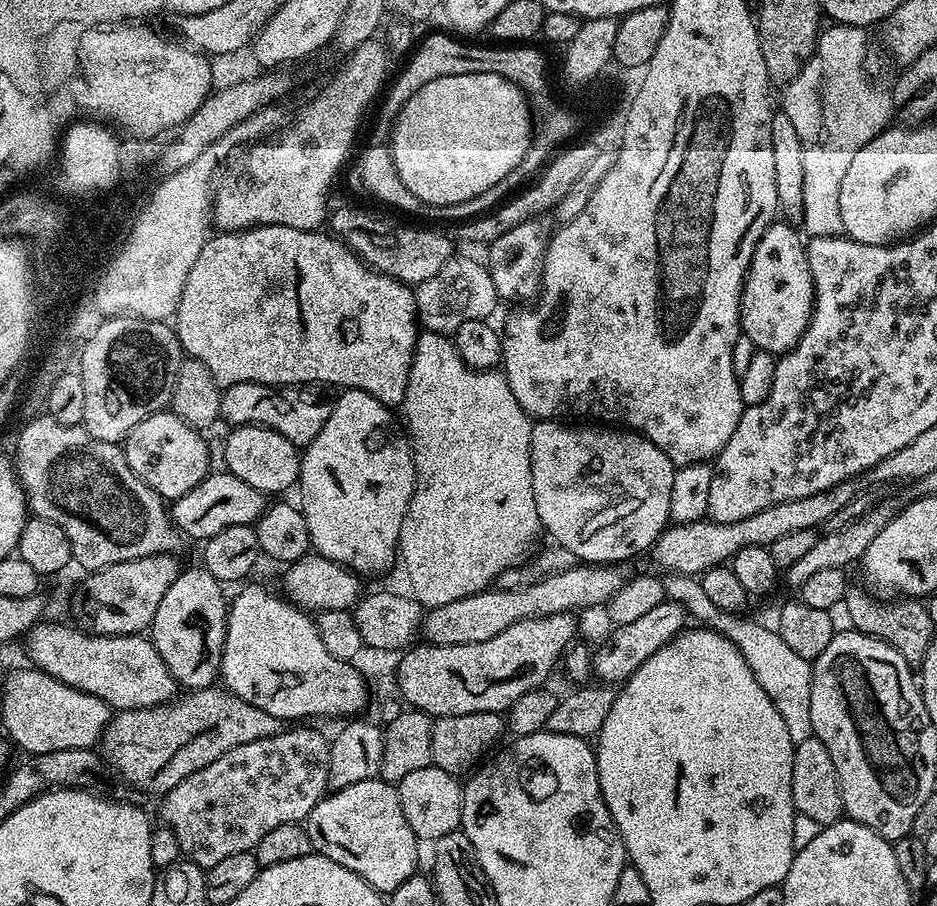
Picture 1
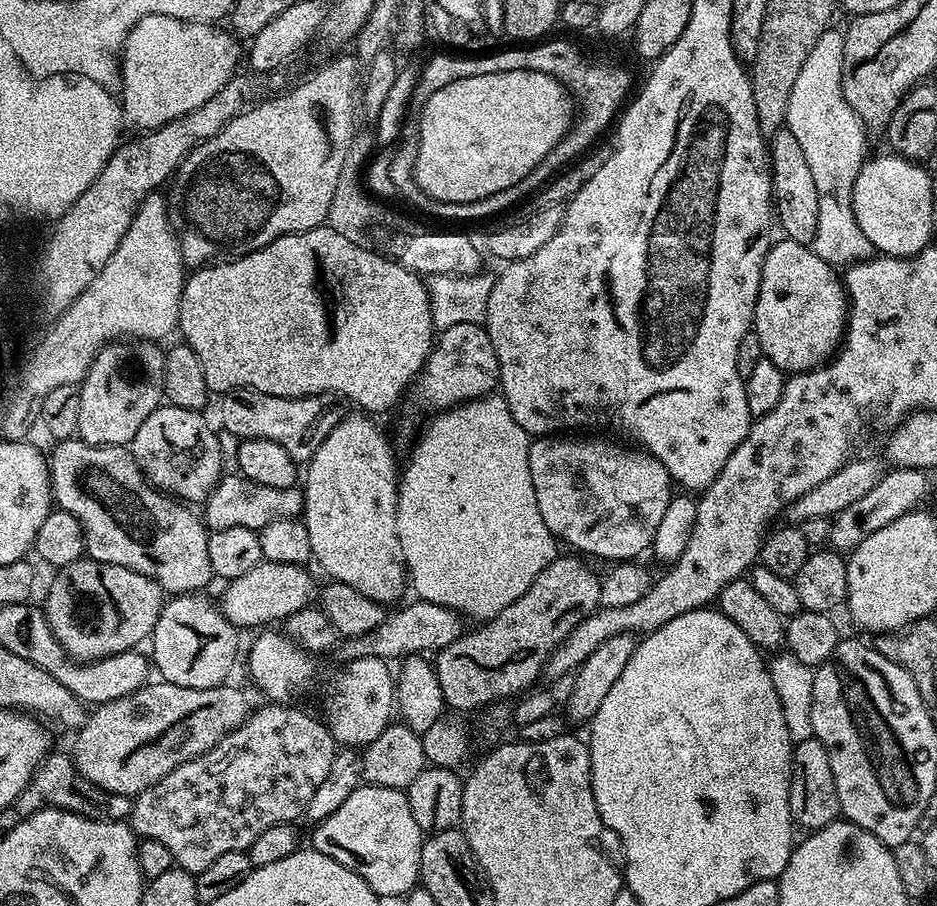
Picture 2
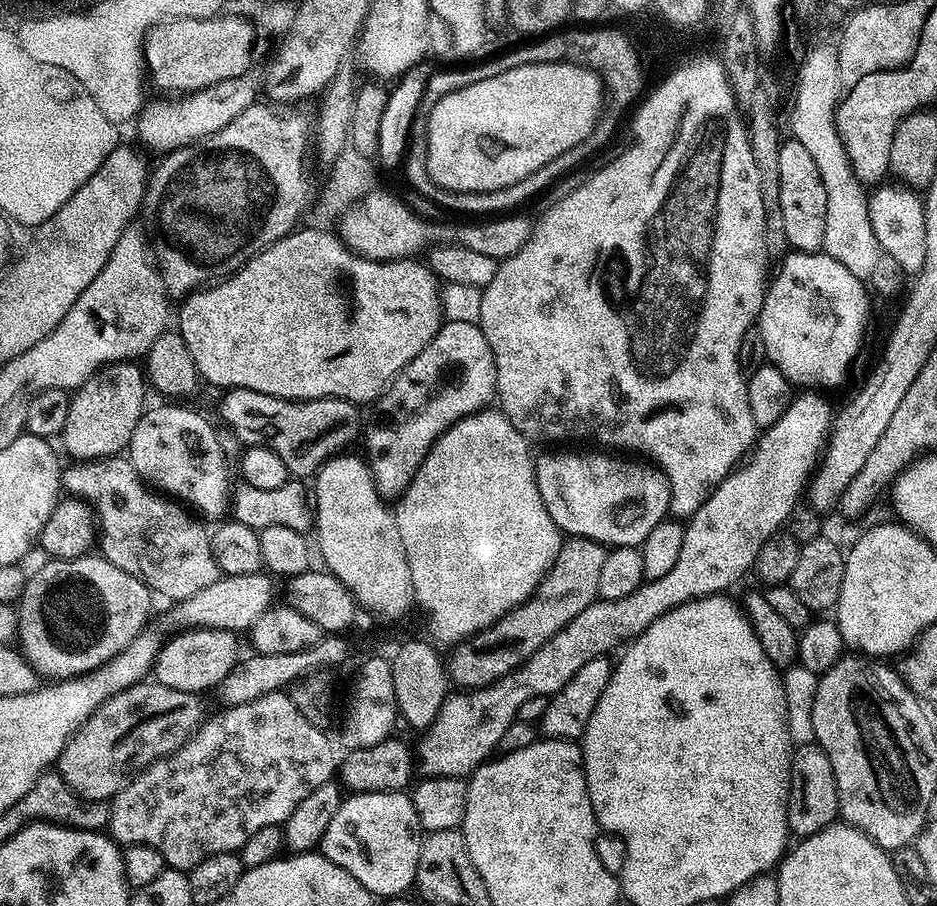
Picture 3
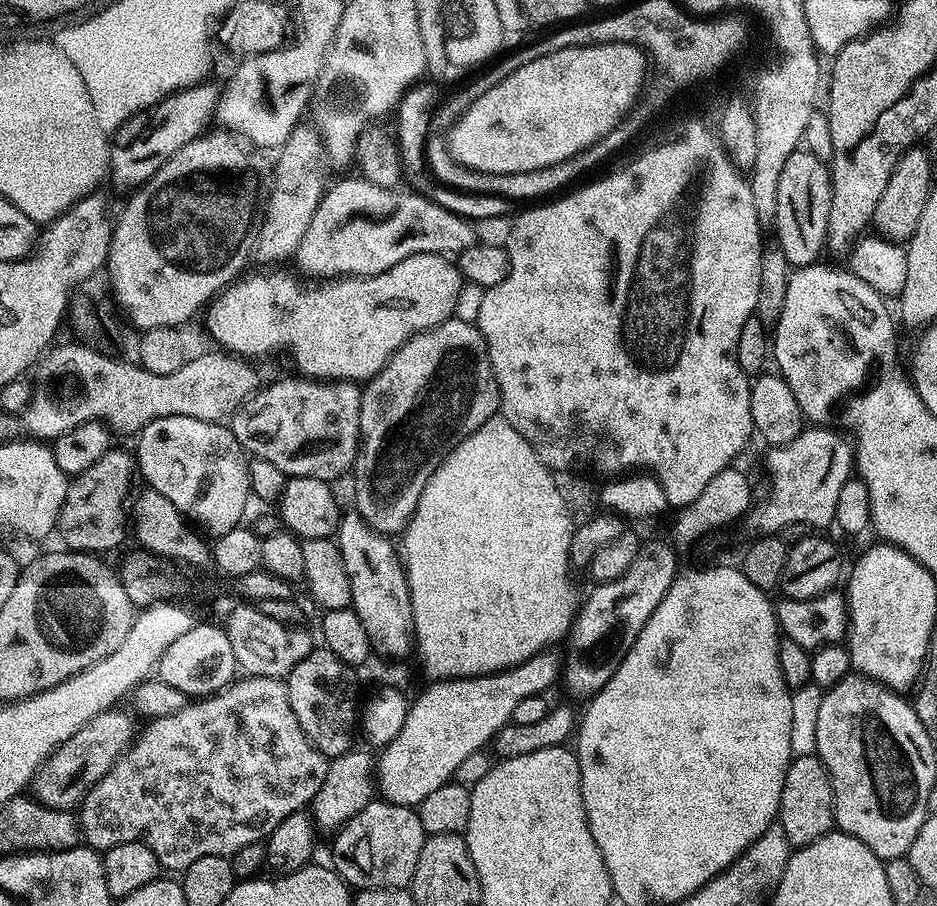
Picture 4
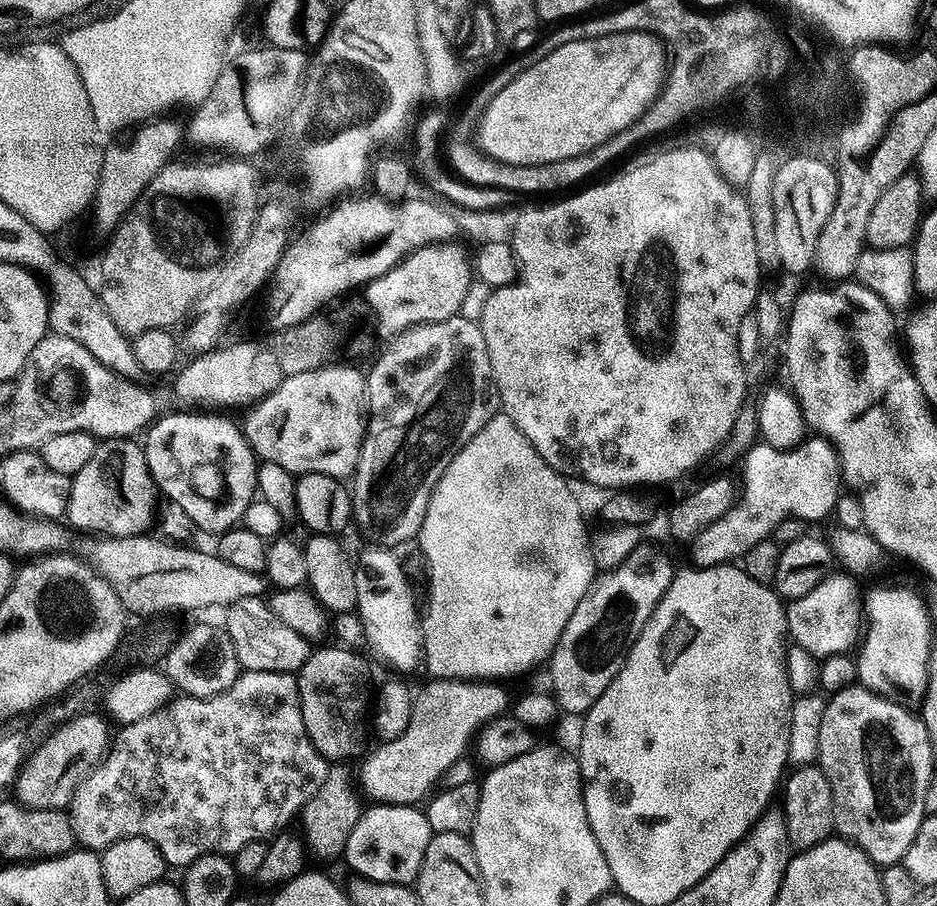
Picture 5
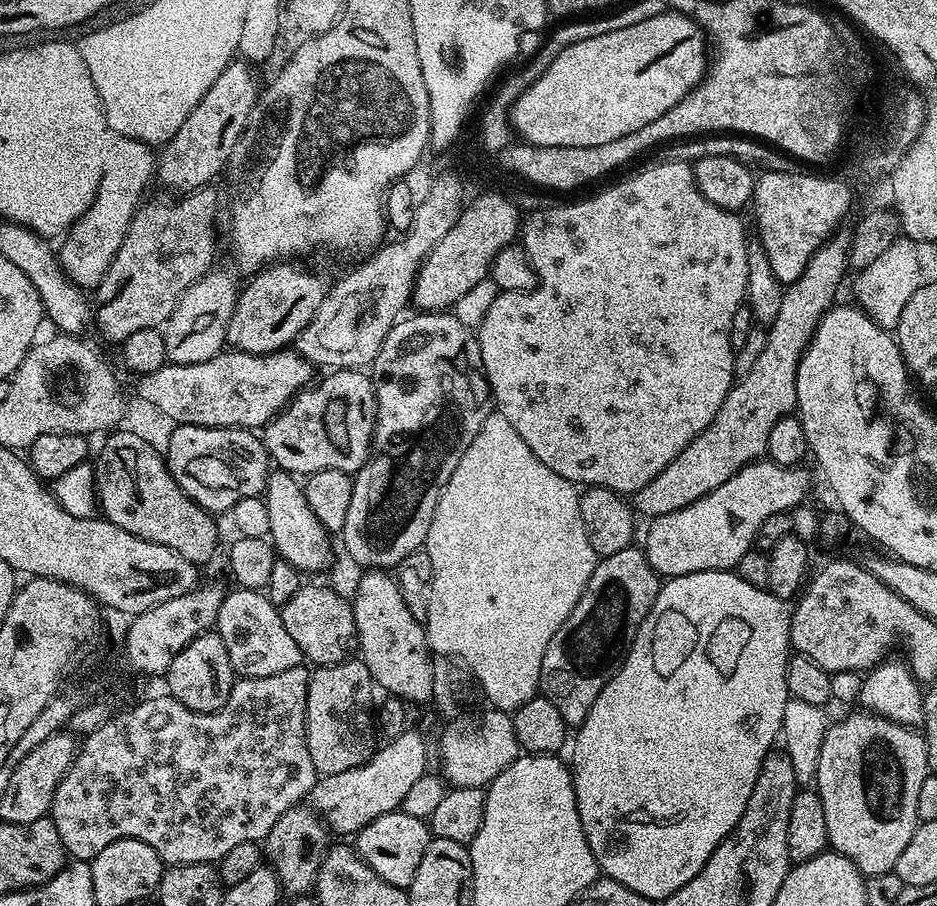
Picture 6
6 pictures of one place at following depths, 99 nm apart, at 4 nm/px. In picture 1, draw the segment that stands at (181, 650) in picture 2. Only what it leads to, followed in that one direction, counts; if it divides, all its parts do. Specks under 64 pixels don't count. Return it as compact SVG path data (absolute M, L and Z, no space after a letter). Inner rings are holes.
M202 566L188 568L181 576L172 580L172 585L163 589L162 600L154 614L150 627L150 639L153 646L169 667L170 674L176 679L177 685L184 690L210 688L217 683L220 675L220 659L224 653L224 639L228 629L229 601L224 600L225 585L220 583L214 574L210 574Z

